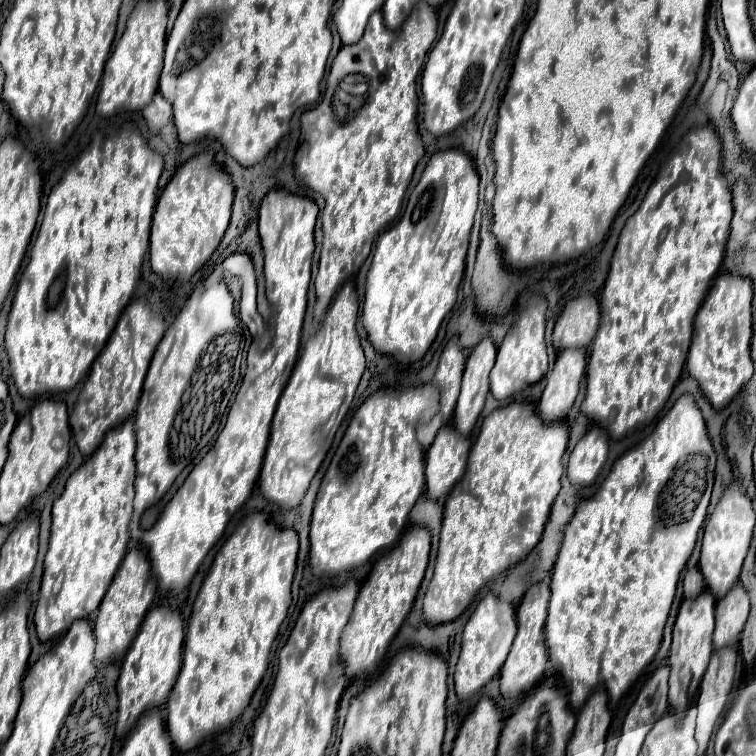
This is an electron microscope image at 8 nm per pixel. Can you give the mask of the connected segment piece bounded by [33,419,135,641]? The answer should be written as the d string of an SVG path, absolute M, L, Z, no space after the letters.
M127 419L123 425L111 429L99 449L67 479L63 495L53 503L53 525L51 541L45 557L45 573L41 583L41 595L35 609L35 629L41 641L49 641L57 633L67 631L67 627L77 619L87 619L101 603L129 541L129 523L133 517L133 481L135 481L135 433L133 421Z

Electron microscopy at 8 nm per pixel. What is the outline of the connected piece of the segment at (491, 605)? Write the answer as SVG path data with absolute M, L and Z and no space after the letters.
M487 593L475 607L473 615L469 617L463 639L461 639L461 655L455 667L455 693L459 699L469 699L473 693L477 693L483 685L491 681L493 675L499 673L501 665L507 659L507 653L511 649L511 643L517 633L517 621L515 621L515 605L507 605L507 601L501 601L493 593Z

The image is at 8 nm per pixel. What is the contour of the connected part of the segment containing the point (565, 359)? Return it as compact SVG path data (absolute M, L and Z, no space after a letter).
M563 349L557 355L553 371L547 375L545 391L539 399L539 415L543 421L561 421L579 391L579 381L585 373L587 351L585 349Z

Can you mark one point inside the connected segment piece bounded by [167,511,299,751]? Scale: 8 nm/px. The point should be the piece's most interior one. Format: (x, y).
(235, 618)

